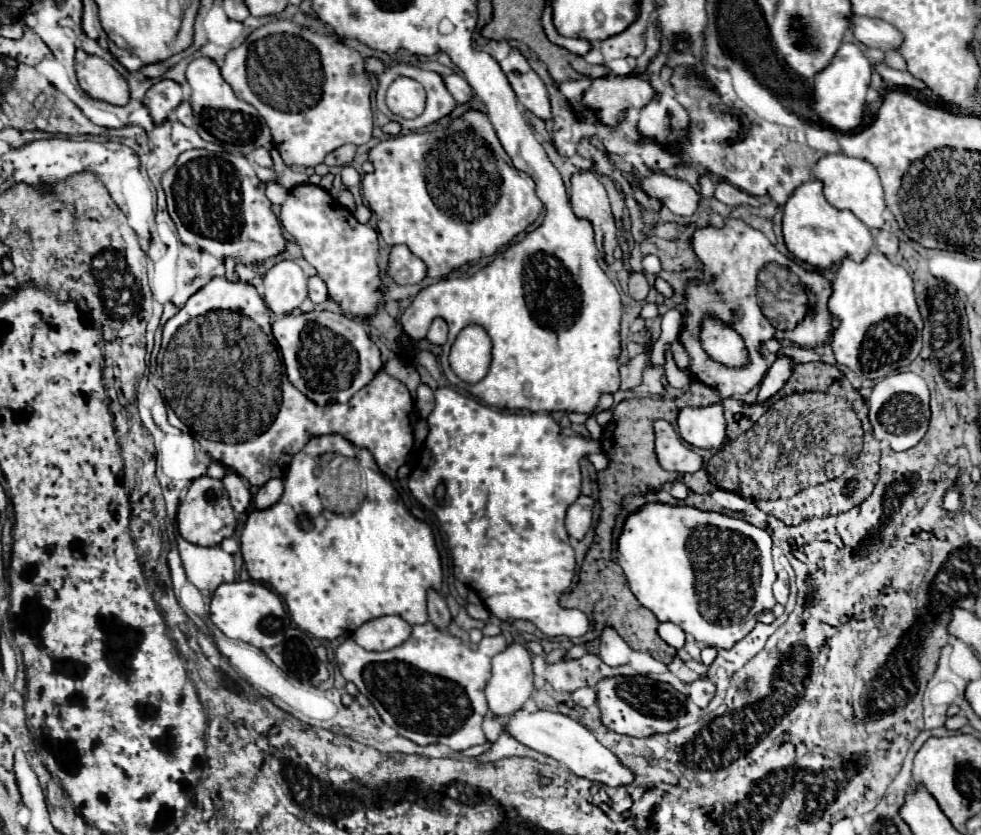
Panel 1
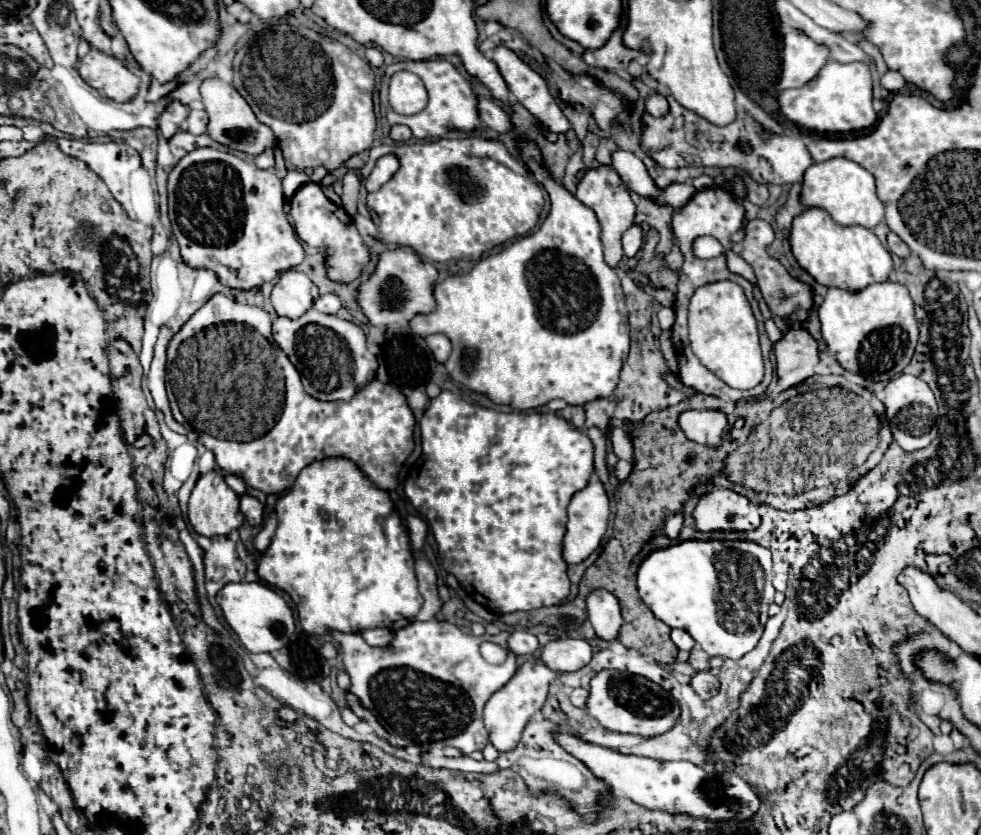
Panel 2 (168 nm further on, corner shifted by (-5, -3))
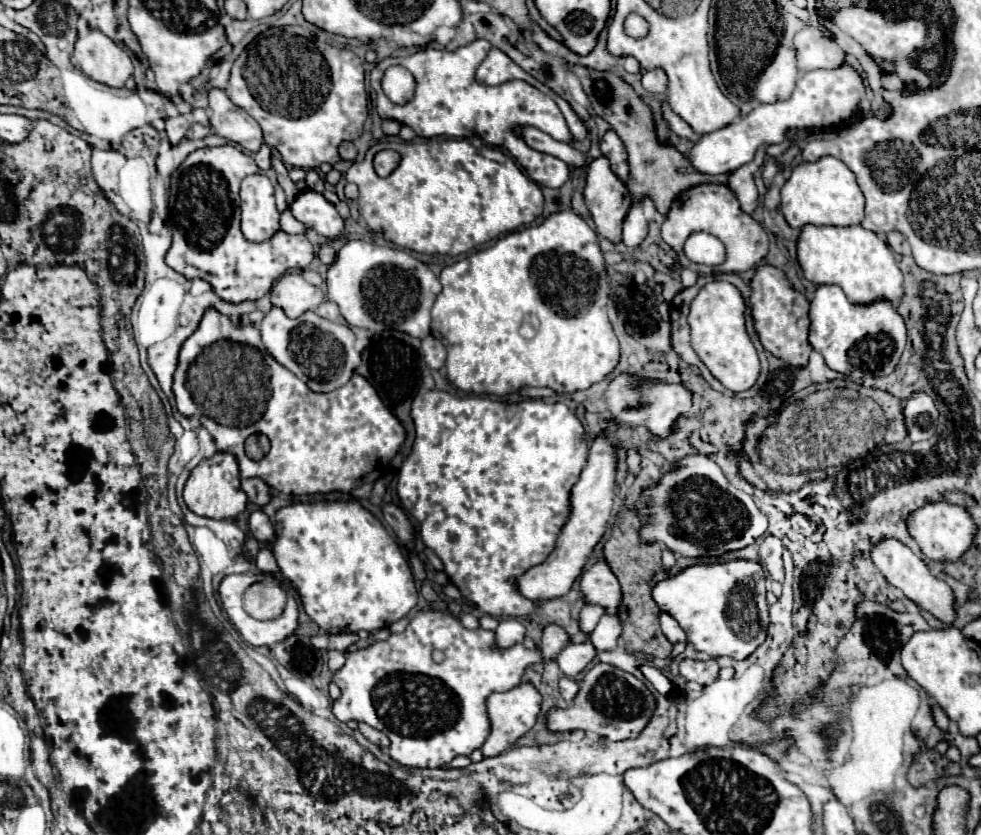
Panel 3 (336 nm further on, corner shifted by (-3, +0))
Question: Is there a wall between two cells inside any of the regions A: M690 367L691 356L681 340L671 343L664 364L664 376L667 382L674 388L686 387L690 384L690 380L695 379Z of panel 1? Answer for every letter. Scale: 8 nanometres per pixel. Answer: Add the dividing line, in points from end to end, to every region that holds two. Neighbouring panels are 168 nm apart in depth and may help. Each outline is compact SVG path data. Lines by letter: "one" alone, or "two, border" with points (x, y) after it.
A: two, border (669, 351), (675, 364), (690, 379)

